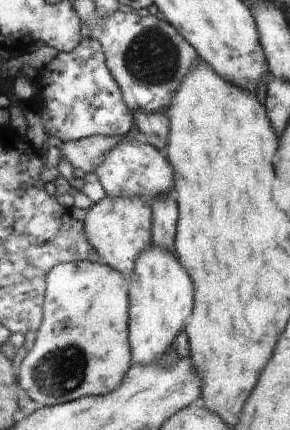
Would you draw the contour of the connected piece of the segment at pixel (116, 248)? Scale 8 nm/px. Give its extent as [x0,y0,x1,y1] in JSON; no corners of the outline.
[84,196,153,278]

